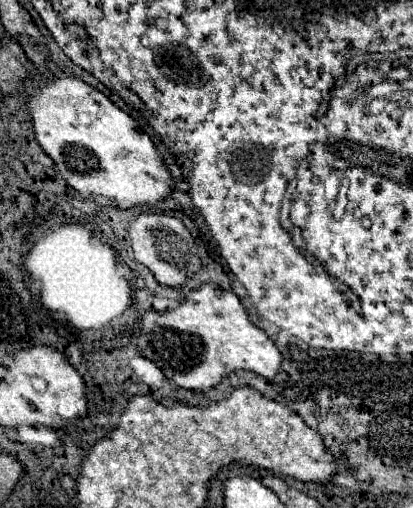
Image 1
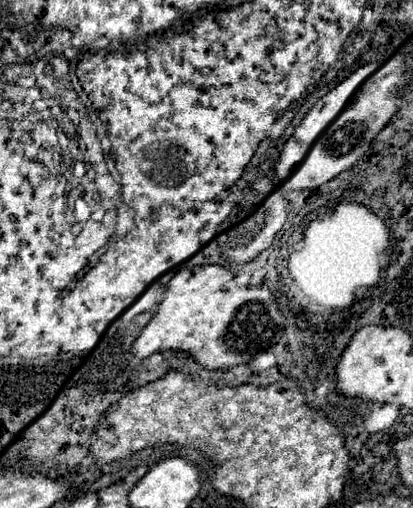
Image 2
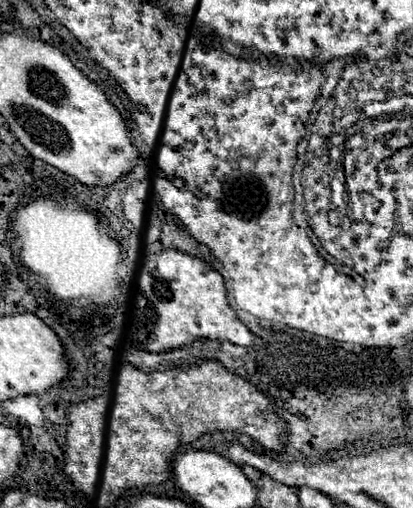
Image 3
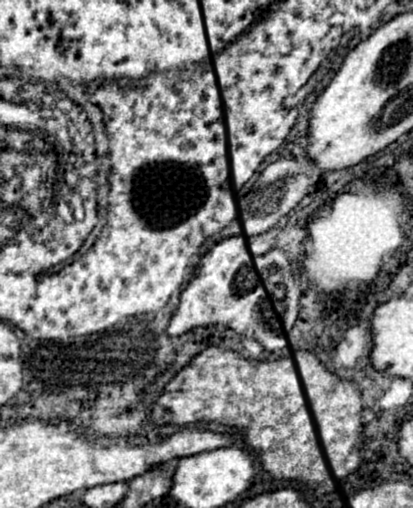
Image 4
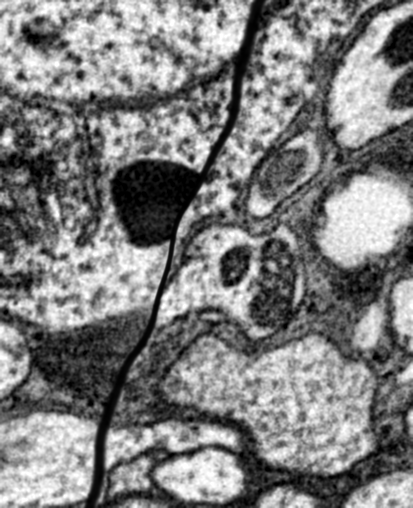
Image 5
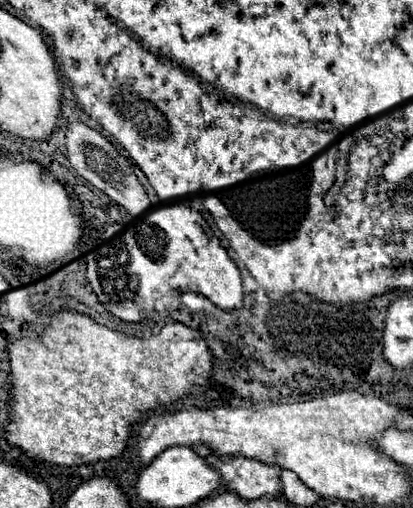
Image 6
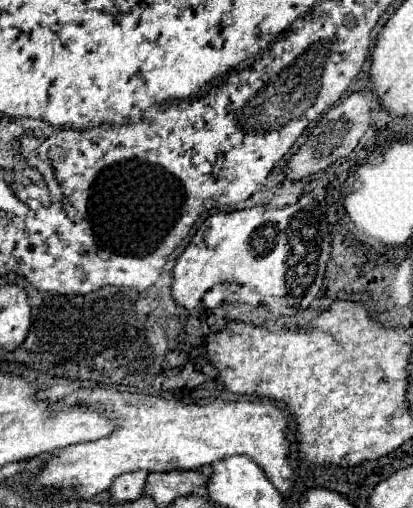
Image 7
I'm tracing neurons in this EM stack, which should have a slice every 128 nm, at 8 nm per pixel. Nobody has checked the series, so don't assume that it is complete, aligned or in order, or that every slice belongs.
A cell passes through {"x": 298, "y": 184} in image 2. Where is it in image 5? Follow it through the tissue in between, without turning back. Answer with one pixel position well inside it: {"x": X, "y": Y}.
{"x": 400, "y": 68}

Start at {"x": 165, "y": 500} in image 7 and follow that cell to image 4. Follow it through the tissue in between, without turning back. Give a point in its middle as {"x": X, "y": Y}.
{"x": 153, "y": 486}

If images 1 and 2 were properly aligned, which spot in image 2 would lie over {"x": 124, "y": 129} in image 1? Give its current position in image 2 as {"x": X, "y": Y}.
{"x": 297, "y": 137}

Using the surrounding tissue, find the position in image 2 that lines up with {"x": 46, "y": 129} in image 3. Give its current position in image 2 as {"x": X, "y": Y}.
{"x": 364, "y": 120}

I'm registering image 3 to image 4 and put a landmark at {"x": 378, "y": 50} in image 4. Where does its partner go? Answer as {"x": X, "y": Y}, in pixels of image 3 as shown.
{"x": 37, "y": 51}

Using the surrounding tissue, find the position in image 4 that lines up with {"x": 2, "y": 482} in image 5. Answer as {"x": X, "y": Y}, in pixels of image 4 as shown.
{"x": 2, "y": 479}

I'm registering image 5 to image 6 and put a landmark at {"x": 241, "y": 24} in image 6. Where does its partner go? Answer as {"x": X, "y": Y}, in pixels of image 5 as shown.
{"x": 188, "y": 18}

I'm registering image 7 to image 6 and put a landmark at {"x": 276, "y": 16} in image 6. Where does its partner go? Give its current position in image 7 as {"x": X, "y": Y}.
{"x": 141, "y": 6}

